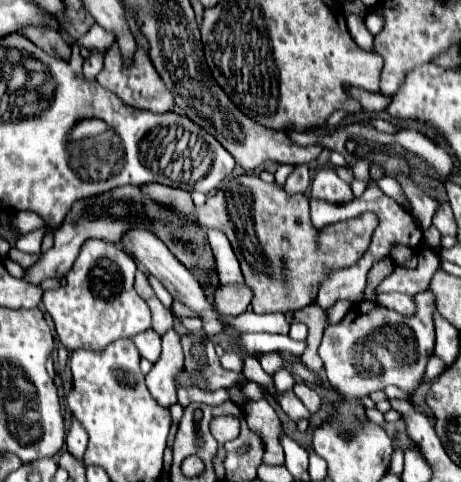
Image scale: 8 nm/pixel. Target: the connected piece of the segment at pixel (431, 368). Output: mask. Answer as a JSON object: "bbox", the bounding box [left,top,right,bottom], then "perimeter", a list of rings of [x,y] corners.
{"bbox":[421,357,442,383],"perimeter":[[[432,357],[427,364],[421,383],[432,383],[442,373],[442,363],[438,361],[438,357]]]}

